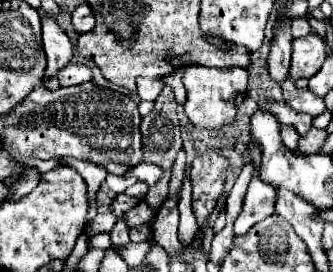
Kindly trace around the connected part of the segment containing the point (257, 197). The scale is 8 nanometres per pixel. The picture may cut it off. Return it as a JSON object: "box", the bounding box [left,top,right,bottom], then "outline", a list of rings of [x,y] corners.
{"box":[234,141,276,235],"outline":[[[250,141],[248,149],[252,151],[252,163],[256,165],[256,175],[252,177],[252,183],[248,187],[246,199],[242,203],[242,211],[240,211],[238,219],[234,221],[236,235],[244,235],[254,223],[272,215],[274,205],[276,205],[276,189],[272,185],[264,185],[262,181],[258,181],[258,161],[260,161],[258,145],[254,145],[254,141]]]}

